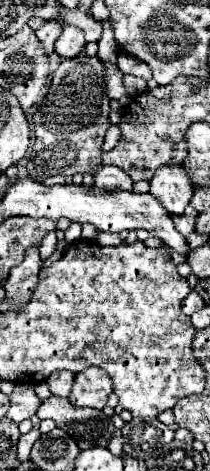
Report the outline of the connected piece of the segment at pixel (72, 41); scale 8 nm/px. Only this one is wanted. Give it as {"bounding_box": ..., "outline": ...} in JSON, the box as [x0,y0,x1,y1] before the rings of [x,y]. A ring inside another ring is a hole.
{"bounding_box":[55,26,85,58],"outline":[[[65,26],[63,34],[55,42],[55,52],[61,58],[75,58],[75,56],[81,54],[83,46],[85,46],[83,32],[79,28],[75,28],[75,26]]]}

